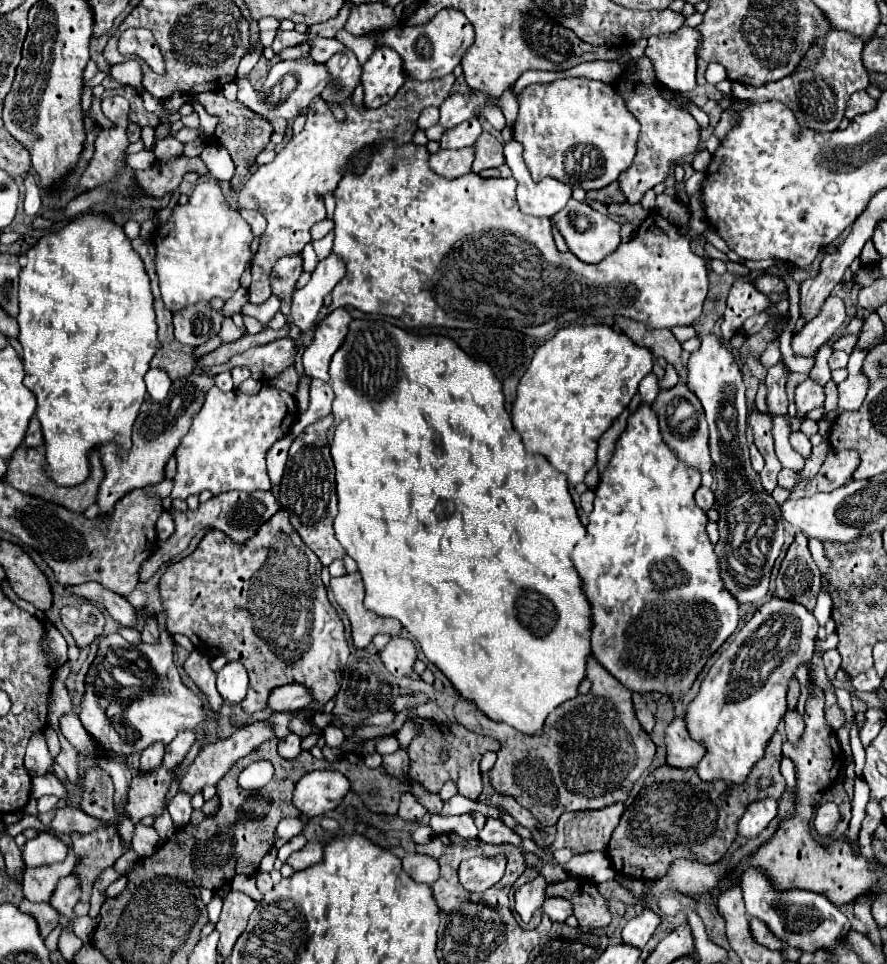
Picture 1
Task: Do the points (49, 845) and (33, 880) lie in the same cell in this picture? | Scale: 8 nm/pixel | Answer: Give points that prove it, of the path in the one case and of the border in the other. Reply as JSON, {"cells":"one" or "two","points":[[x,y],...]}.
{"cells":"two","points":[[25,867],[49,867],[53,864],[64,862],[68,854],[68,848]]}

